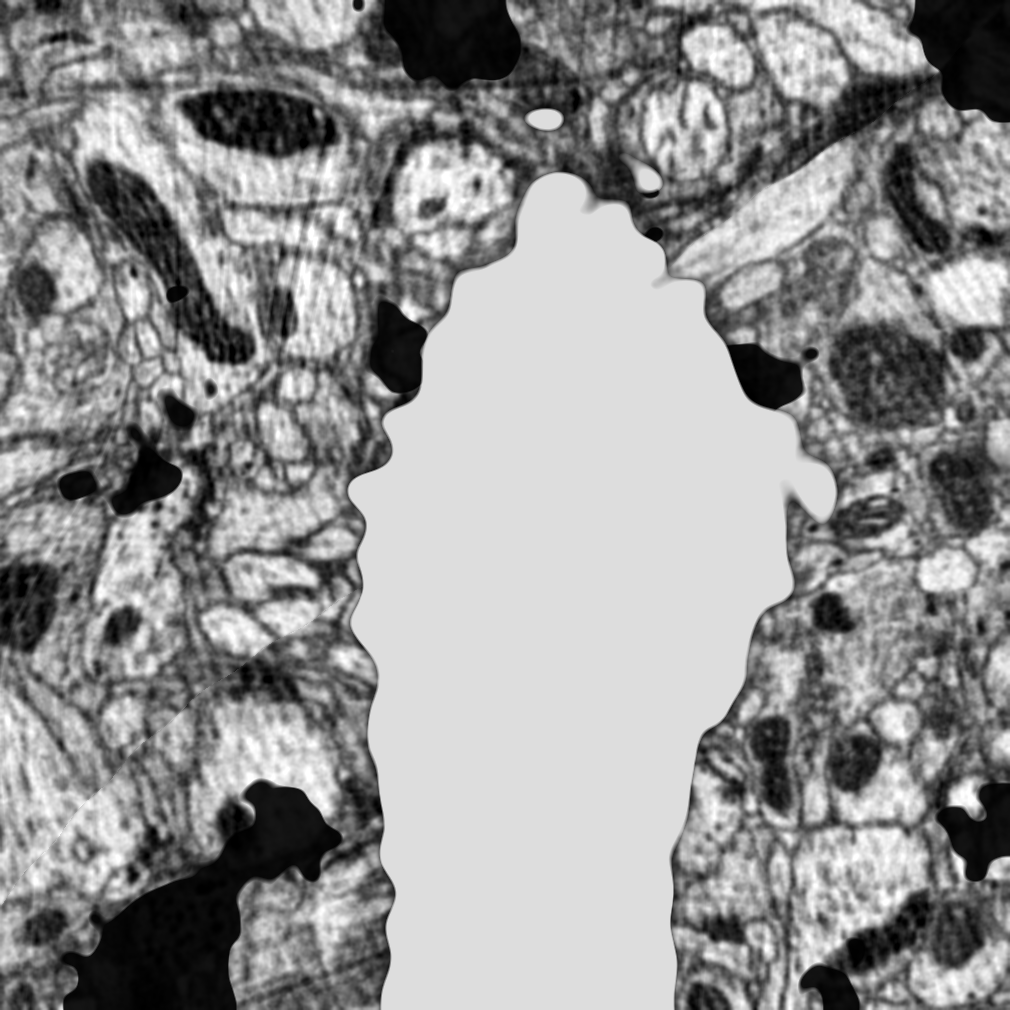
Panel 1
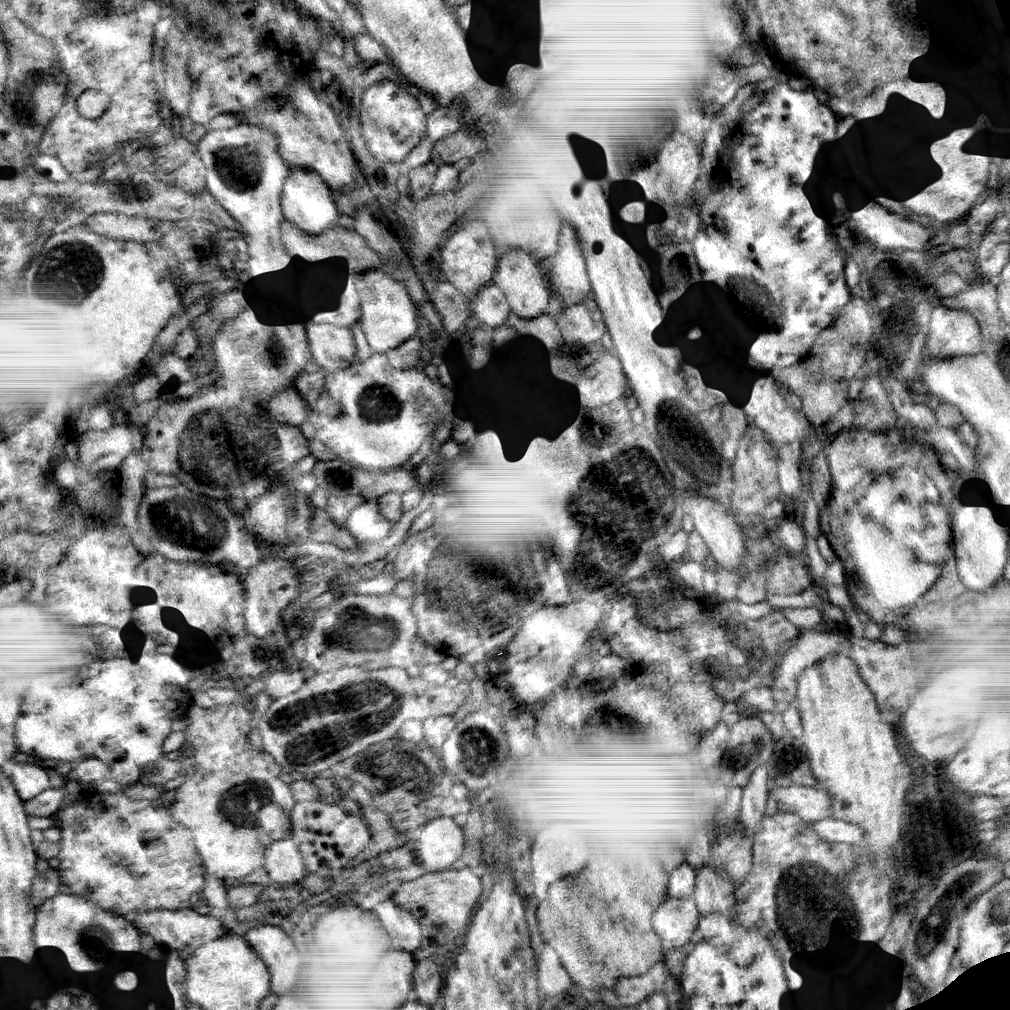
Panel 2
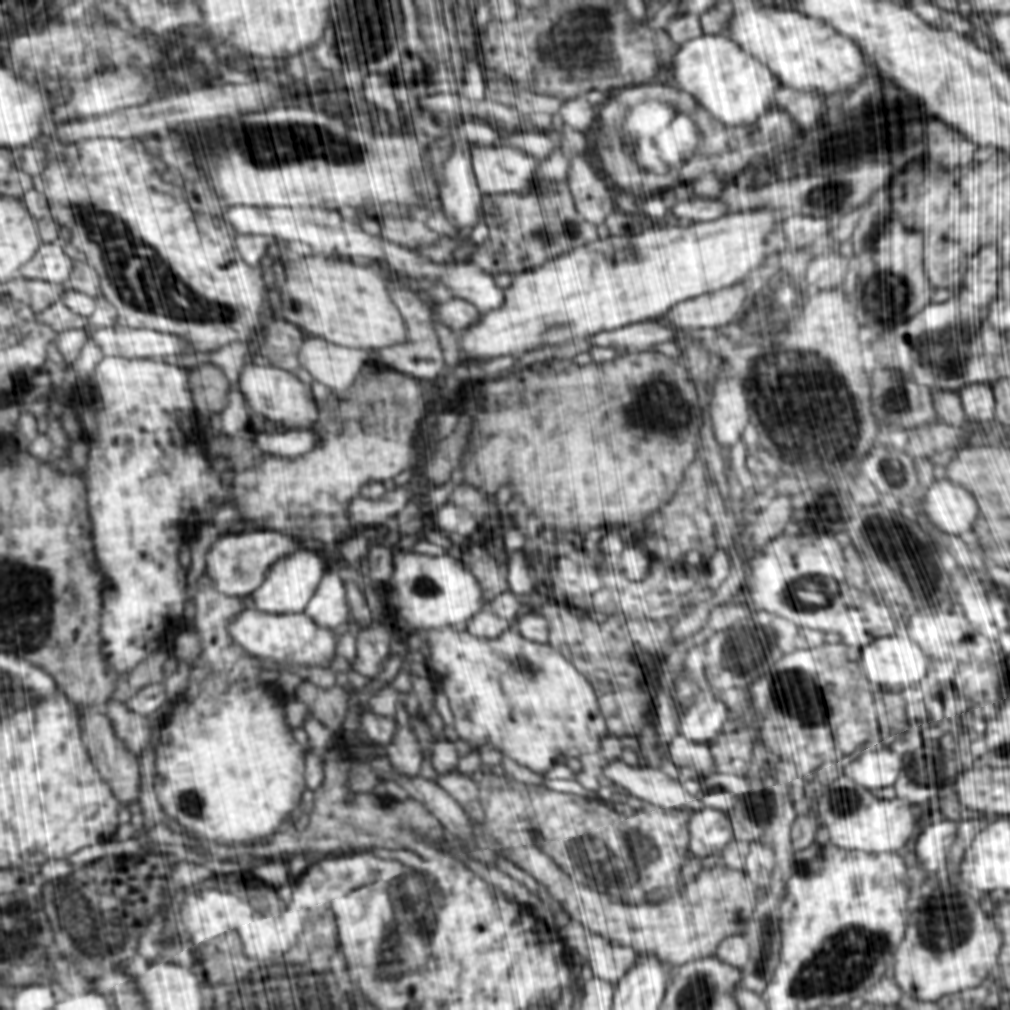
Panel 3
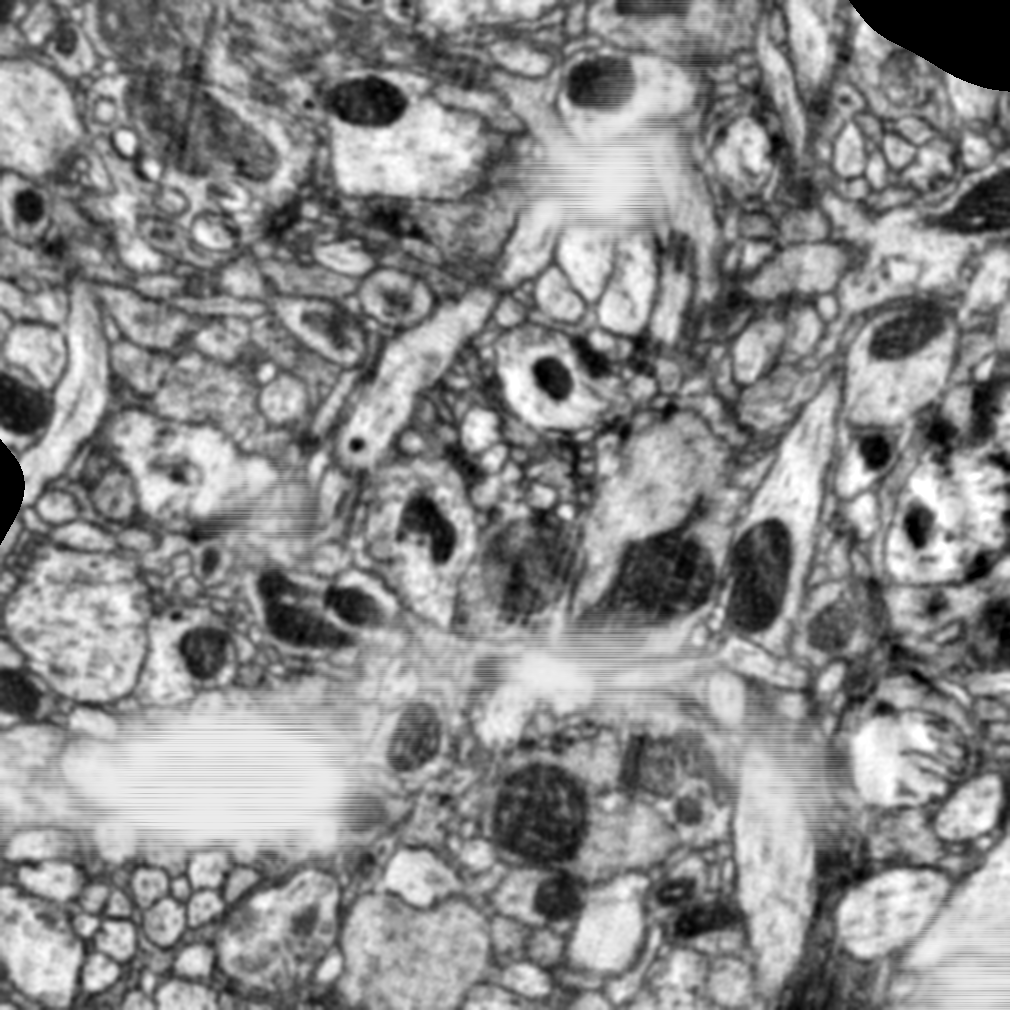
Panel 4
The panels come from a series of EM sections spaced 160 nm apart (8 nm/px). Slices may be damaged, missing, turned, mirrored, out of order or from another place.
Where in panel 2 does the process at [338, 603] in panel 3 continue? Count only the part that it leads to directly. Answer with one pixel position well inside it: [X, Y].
[332, 347]

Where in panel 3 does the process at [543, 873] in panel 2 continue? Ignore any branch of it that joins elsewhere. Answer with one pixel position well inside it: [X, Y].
[949, 509]

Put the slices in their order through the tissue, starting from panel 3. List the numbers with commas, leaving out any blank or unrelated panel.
3, 1, 4, 2

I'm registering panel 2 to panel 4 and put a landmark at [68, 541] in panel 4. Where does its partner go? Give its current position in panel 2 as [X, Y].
[65, 792]

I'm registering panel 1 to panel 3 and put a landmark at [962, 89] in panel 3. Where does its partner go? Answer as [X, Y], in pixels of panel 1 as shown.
[914, 69]

